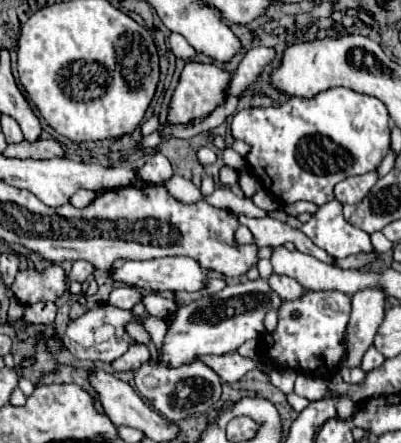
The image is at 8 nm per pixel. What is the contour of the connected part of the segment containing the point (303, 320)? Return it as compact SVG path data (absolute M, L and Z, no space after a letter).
M307 291L301 299L295 301L285 301L279 309L279 325L273 333L265 335L265 351L267 357L273 361L273 365L281 365L281 367L291 367L303 373L313 373L313 375L321 375L321 377L329 377L337 371L343 351L345 351L345 327L347 327L347 319L351 315L351 297L343 295L341 291Z

